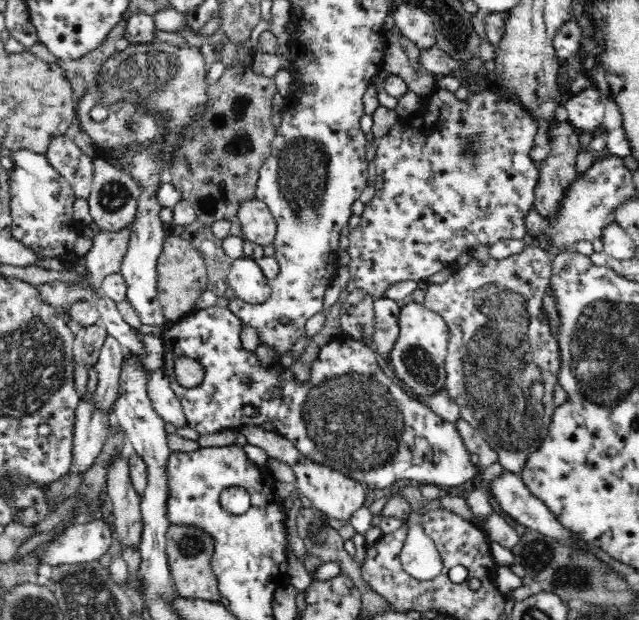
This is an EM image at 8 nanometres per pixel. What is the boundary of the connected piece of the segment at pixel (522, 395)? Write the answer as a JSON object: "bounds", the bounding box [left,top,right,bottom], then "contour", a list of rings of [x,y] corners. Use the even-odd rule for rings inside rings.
{"bounds":[424,241,560,475],"contour":[[[528,241],[521,253],[511,255],[506,259],[490,258],[485,266],[481,266],[477,261],[471,262],[463,269],[454,270],[452,276],[443,284],[429,284],[425,292],[424,306],[437,312],[446,321],[449,328],[449,343],[447,355],[445,355],[445,387],[449,395],[459,404],[460,417],[471,424],[475,433],[481,435],[483,440],[498,455],[497,463],[502,469],[519,475],[529,455],[532,455],[543,443],[547,431],[549,431],[549,421],[556,406],[553,403],[553,389],[557,386],[557,371],[559,371],[560,347],[556,337],[552,334],[550,324],[543,324],[539,320],[539,313],[542,310],[542,303],[546,291],[550,285],[551,258],[544,247],[536,244],[535,241]]]}

